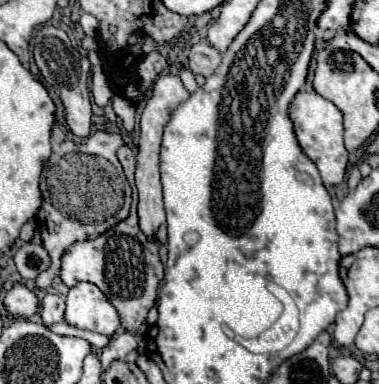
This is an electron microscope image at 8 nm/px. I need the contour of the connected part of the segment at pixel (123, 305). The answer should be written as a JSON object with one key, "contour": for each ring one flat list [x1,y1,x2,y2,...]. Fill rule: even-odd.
{"contour":[[123,145,117,149,117,157,119,157,119,163,123,165,123,171,132,188,130,214,121,222,121,229,109,229,107,233,101,233,95,239,79,241,71,245,63,253,59,275,67,287,73,287,79,281,95,283,119,311,123,329,135,333,147,321,147,313,155,303,157,287,163,277,163,265,157,255,159,241,149,241,139,229,137,215,139,199,134,177,135,155,127,145]]}

